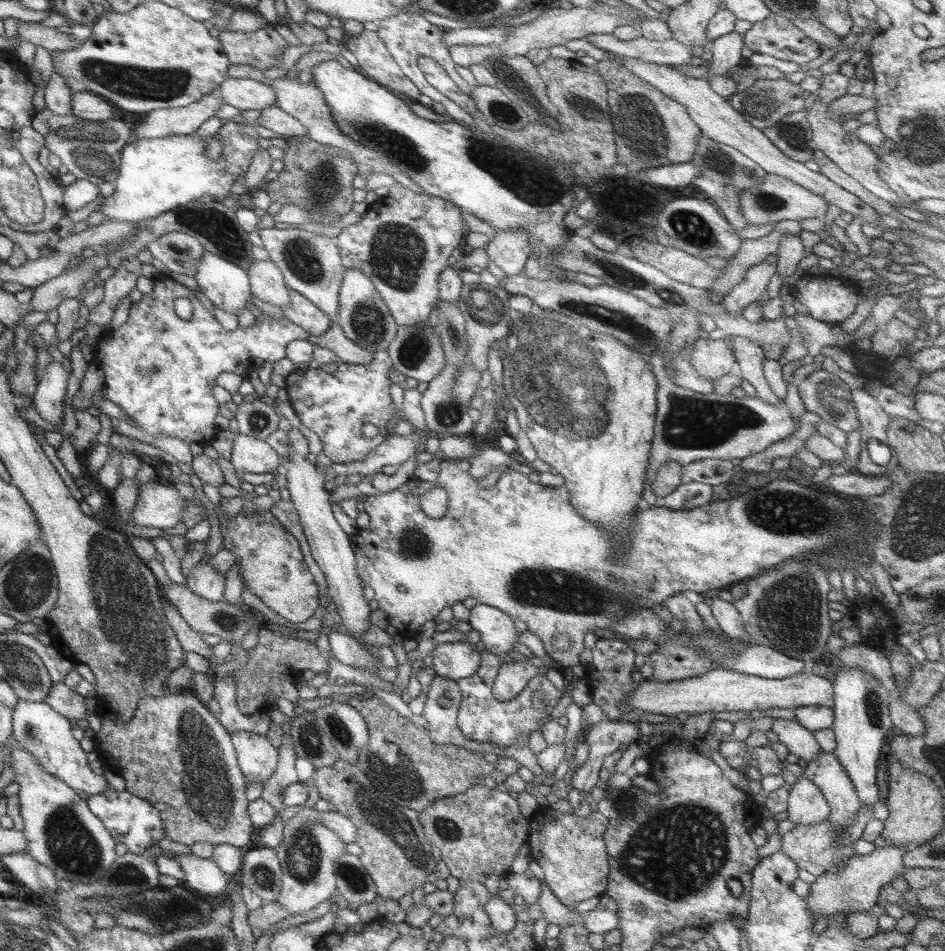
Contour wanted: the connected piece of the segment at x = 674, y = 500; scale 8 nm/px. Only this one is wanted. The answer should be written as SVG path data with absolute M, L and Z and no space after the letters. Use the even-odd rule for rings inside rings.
M687 482L687 484L681 484L677 490L673 490L671 494L667 494L661 500L661 504L671 510L691 510L711 502L709 500L711 494L713 494L711 486L701 482Z

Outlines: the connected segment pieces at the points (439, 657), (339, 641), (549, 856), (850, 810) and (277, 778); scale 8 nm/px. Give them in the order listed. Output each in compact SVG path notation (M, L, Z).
M465 636L461 638L461 642L455 644L433 646L431 658L431 668L435 670L435 676L453 682L473 676L481 664L481 652L477 652L473 636Z
M333 630L327 634L327 642L329 642L329 654L341 662L341 664L347 664L347 666L353 666L357 670L363 670L363 668L369 668L369 670L377 670L377 664L371 656L371 652L363 652L351 636L347 636L345 632L341 630Z
M539 806L529 818L529 834L525 844L529 846L529 858L535 860L543 872L543 882L549 886L559 902L573 910L575 902L587 898L599 898L607 890L609 858L603 844L603 832L609 818L601 816L595 808L587 818L577 818L573 814L561 814L549 806Z
M821 750L813 760L807 760L801 776L811 780L821 790L825 802L831 808L829 822L847 826L849 820L859 812L861 802L855 786L835 754Z
M285 734L283 736L283 746L279 748L279 760L277 760L277 768L275 772L263 782L263 788L261 788L261 800L265 800L273 810L275 810L275 820L267 826L261 826L255 830L253 834L253 848L269 848L269 850L275 850L279 844L281 844L281 834L283 834L283 822L279 818L279 810L283 810L283 802L281 802L281 794L283 790L289 786L289 784L295 784L297 782L297 776L295 776L295 770L293 770L293 760L297 758L295 756L295 750L293 750L293 742L291 742L291 736Z

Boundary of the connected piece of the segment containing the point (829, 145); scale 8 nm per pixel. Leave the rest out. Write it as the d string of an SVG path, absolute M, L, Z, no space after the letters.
M833 72L833 74L827 74L821 78L821 88L817 90L817 100L813 102L811 110L807 110L807 124L809 124L809 130L811 130L811 136L813 136L813 150L819 150L829 162L833 162L843 174L855 178L865 190L869 190L871 194L875 194L877 198L881 200L887 200L887 202L899 202L899 196L891 190L887 190L887 186L883 184L883 180L879 176L875 176L875 158L879 158L877 154L873 154L869 150L867 144L855 140L855 142L845 142L845 132L841 130L841 126L831 118L831 114L827 112L827 106L829 102L835 102L837 98L845 96L845 88L847 88L847 78Z

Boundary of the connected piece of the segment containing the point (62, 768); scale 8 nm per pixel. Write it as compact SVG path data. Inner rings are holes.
M19 700L11 712L11 736L43 766L49 774L63 780L71 790L85 792L87 796L101 794L107 786L105 776L95 776L85 760L85 752L79 748L79 742L71 736L69 718L53 712L45 702L23 702Z

